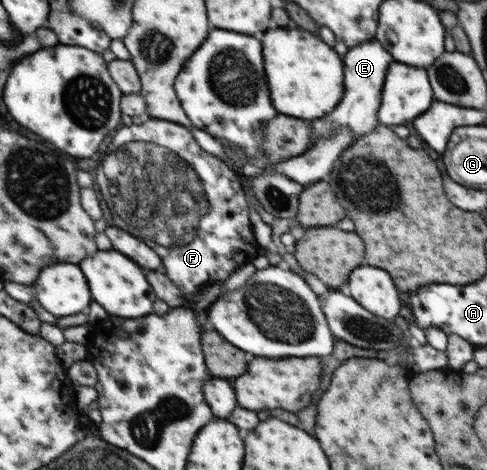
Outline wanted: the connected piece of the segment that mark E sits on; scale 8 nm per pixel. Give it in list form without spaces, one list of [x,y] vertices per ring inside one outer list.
[[[376,38],[348,48],[346,55],[343,56],[344,97],[330,114],[324,116],[322,129],[313,128],[309,146],[314,145],[318,137],[332,137],[335,128],[348,128],[354,133],[354,140],[356,140],[364,137],[378,126],[376,113],[382,103],[382,90],[385,86],[388,68],[392,62],[390,51],[386,51],[386,47],[382,47],[382,43]]]

